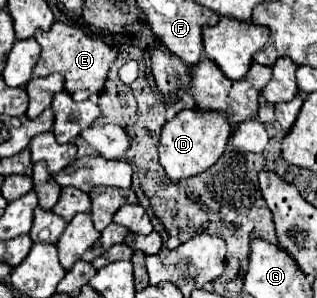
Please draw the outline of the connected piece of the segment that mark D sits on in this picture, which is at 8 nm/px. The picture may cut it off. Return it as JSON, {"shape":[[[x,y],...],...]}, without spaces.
{"shape":[[[182,110],[170,122],[164,124],[160,136],[160,164],[164,166],[168,178],[172,182],[198,176],[216,164],[216,160],[224,154],[224,148],[232,136],[234,128],[222,112],[210,110]]]}

